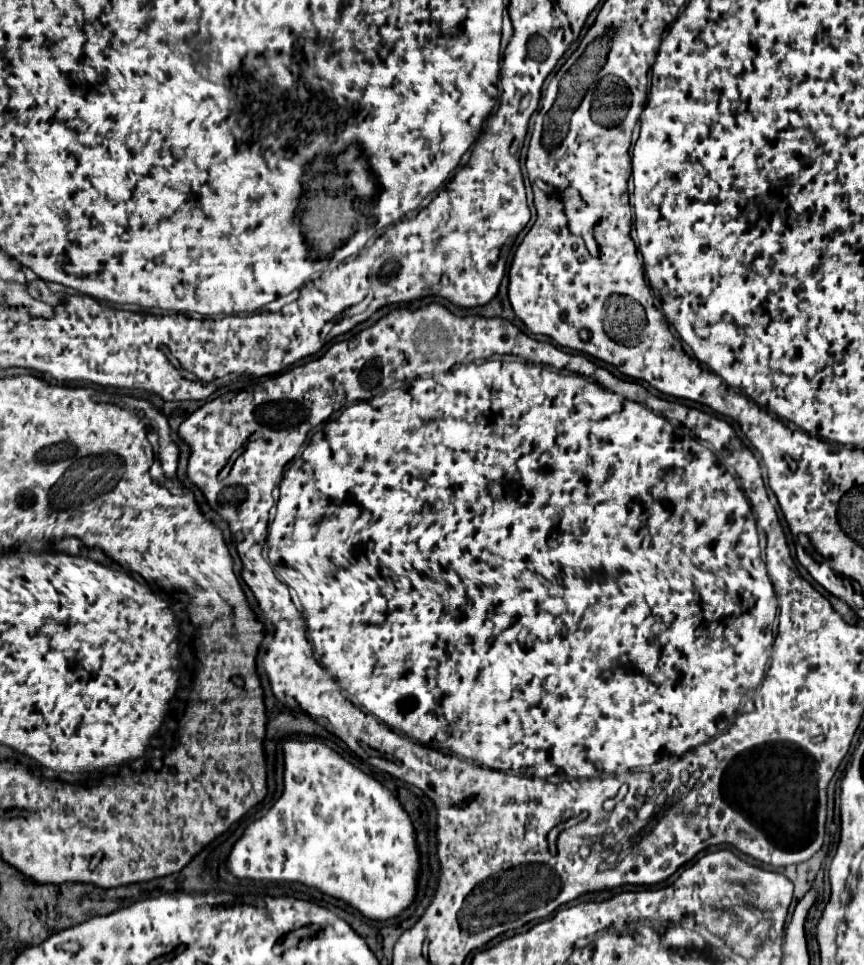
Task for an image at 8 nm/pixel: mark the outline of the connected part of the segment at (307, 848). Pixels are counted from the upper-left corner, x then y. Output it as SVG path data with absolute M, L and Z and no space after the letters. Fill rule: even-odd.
M285 740L283 758L283 794L269 808L269 814L245 828L225 858L225 870L239 880L301 882L315 886L315 890L343 900L369 920L385 922L407 910L417 896L421 862L415 828L399 800L381 782L355 768L323 742Z

